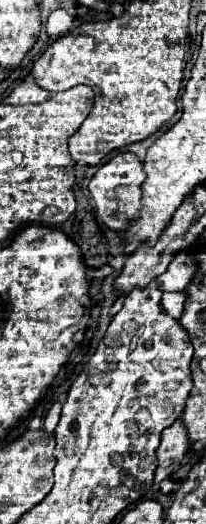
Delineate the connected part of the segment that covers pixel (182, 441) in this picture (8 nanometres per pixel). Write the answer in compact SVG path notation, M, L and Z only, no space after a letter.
M178 419L162 433L162 443L158 449L158 469L156 469L156 477L154 477L156 485L162 479L170 477L180 467L188 449L190 449L190 441L188 441L186 427L184 427L182 419Z

